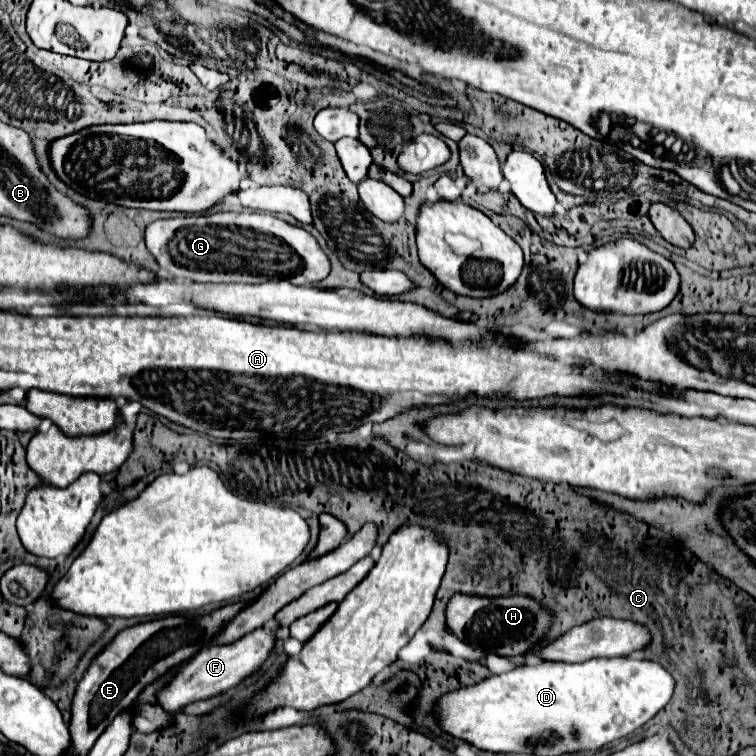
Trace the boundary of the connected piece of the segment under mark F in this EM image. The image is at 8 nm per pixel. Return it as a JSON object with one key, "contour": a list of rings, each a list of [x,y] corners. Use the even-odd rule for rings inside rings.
{"contour":[[[272,618],[272,624],[264,624],[252,632],[248,632],[246,636],[238,638],[232,644],[224,644],[224,646],[204,646],[194,658],[188,660],[188,664],[184,664],[178,674],[174,676],[174,680],[158,694],[158,704],[174,714],[180,708],[196,702],[196,700],[206,700],[212,696],[218,696],[234,686],[238,686],[242,680],[246,680],[248,676],[256,674],[264,662],[272,656],[276,640],[278,640],[278,632],[282,630],[280,622],[276,618]]]}

